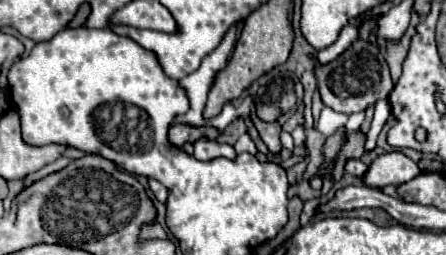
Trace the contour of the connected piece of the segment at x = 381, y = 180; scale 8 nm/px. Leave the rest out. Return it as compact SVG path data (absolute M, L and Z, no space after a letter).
M391 152L391 154L383 154L383 156L377 156L373 160L373 164L369 166L367 174L365 174L365 182L369 186L399 186L403 182L409 182L411 178L419 176L421 170L419 166L407 158L403 152Z

